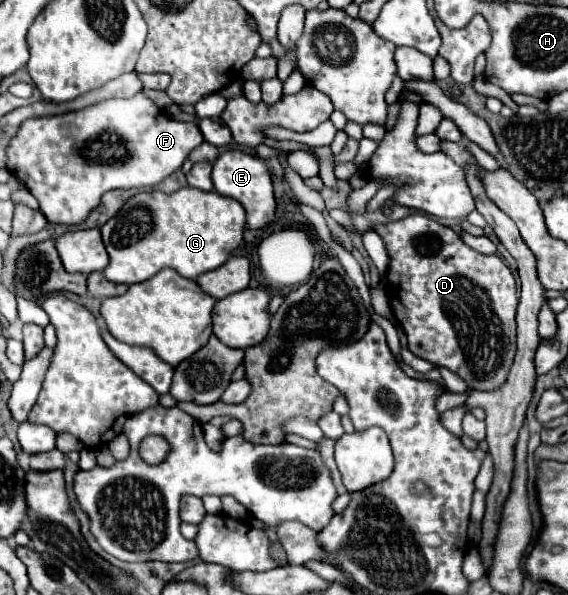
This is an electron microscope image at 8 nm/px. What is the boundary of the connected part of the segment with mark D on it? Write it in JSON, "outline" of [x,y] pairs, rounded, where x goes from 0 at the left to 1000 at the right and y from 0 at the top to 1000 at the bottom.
{"outline":[[[722,360],[683,376],[655,376],[655,387],[676,403],[687,434],[680,494],[701,545],[715,568],[722,568],[722,592],[764,615],[785,615],[803,625],[831,655],[870,655],[880,649],[891,639],[908,592],[905,531],[912,497],[898,450],[873,427],[856,430],[824,417],[796,383],[746,360]]]}

